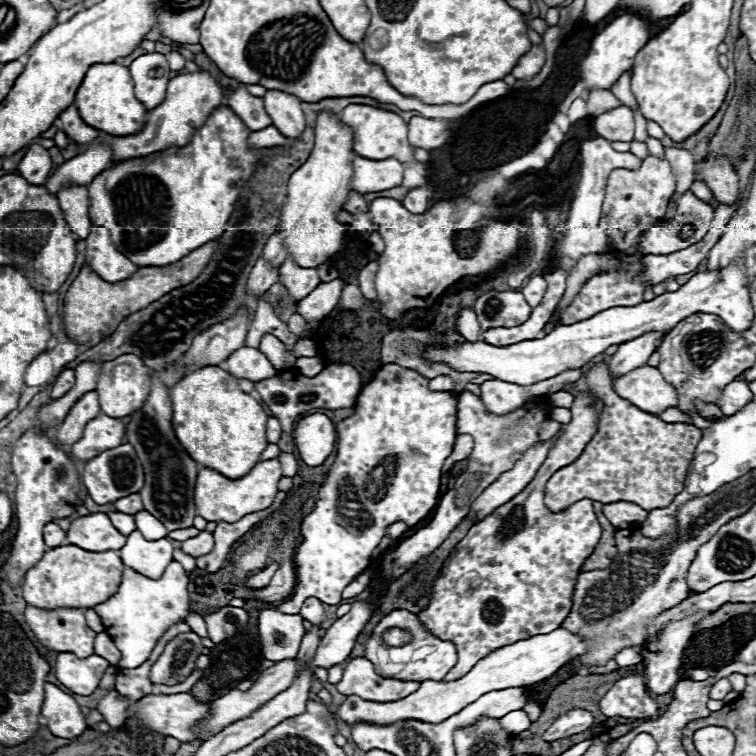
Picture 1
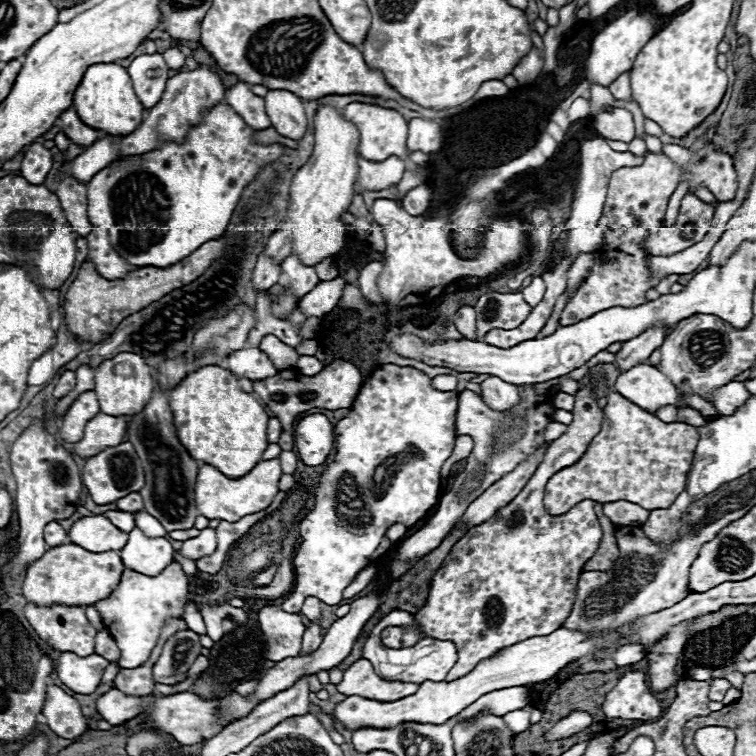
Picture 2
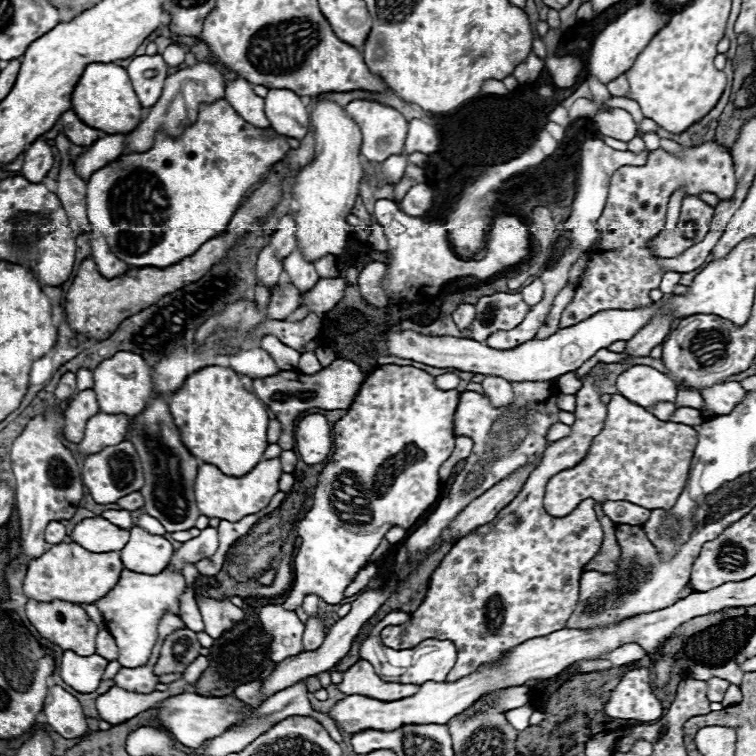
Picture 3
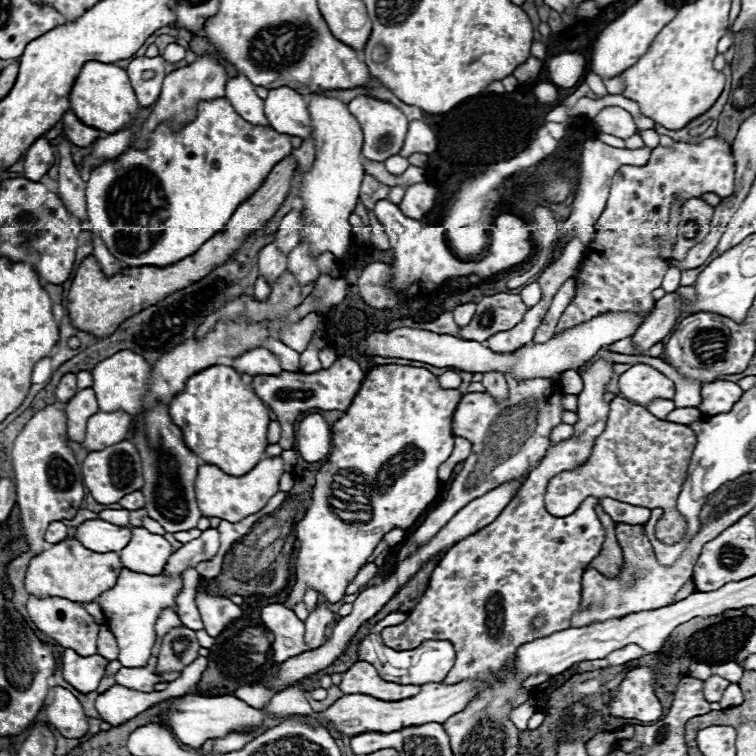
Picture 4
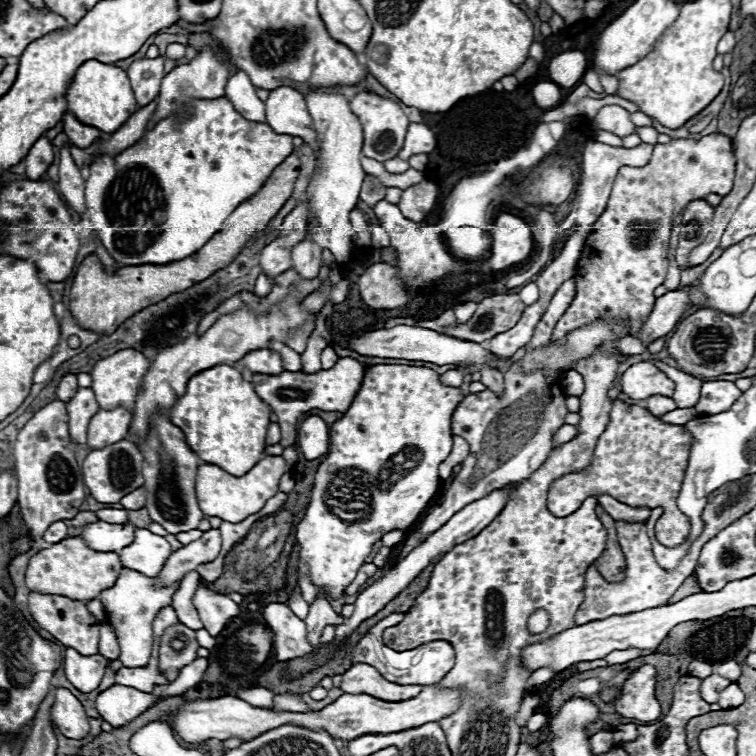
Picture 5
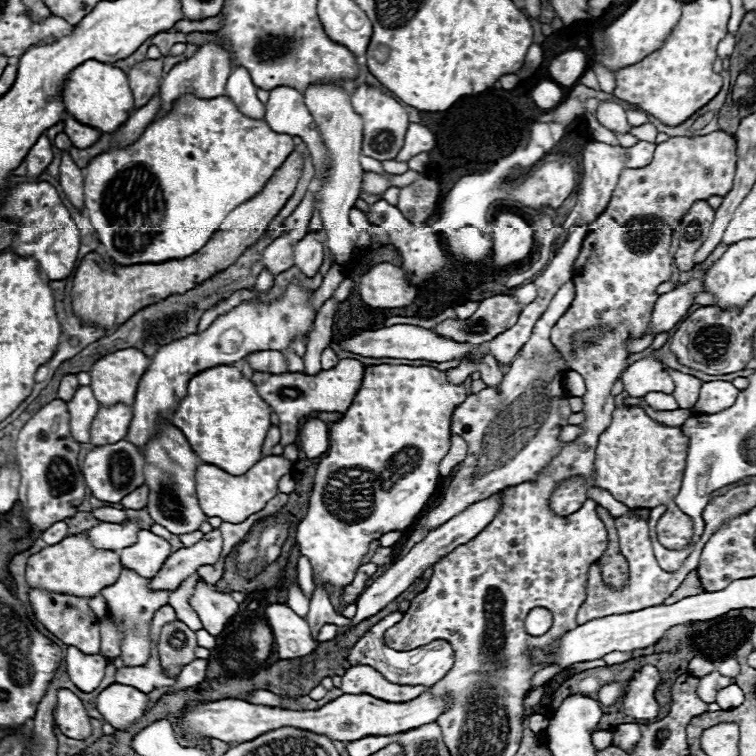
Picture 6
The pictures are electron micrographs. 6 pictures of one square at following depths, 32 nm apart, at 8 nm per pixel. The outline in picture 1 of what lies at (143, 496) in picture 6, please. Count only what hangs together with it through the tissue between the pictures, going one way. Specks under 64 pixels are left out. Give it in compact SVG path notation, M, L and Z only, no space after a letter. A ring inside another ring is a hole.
M138 494L124 496L122 500L116 500L116 502L114 502L114 506L116 506L116 510L118 510L118 512L124 512L124 514L136 514L136 512L144 510L144 508L142 508L142 500L140 500L140 496L138 496Z

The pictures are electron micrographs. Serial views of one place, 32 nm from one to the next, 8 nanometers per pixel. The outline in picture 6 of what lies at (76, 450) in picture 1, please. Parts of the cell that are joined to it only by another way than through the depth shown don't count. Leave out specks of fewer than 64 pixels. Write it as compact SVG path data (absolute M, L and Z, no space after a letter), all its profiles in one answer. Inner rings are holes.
M118 402L112 406L102 406L90 428L90 442L94 446L114 444L126 438L132 420L132 408Z

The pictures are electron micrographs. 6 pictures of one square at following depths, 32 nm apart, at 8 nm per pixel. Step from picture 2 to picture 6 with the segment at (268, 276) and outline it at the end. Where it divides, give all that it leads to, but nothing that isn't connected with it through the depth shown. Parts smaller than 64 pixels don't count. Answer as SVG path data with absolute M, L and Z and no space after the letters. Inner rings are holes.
M282 234L276 238L266 250L264 250L264 266L272 272L284 272L286 268L294 266L294 244L290 242L288 234Z

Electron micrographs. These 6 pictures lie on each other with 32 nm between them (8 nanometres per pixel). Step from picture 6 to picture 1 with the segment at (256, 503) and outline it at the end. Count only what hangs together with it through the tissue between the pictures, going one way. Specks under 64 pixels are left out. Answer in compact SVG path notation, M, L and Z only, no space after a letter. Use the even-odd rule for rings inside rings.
M276 458L258 462L244 478L238 478L238 480L230 480L230 478L222 476L220 472L202 466L198 470L196 492L194 492L196 510L206 520L238 522L242 516L252 514L252 512L260 512L272 504L274 496L278 494L278 480L280 478L282 478L282 470L280 470L280 462Z

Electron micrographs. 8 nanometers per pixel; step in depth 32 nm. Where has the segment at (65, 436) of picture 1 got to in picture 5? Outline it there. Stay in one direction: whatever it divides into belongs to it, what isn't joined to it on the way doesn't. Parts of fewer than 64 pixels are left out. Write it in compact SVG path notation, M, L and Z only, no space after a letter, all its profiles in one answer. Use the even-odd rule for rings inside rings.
M78 388L74 398L66 404L70 416L70 436L74 442L84 444L88 438L88 424L92 416L100 410L92 388Z

